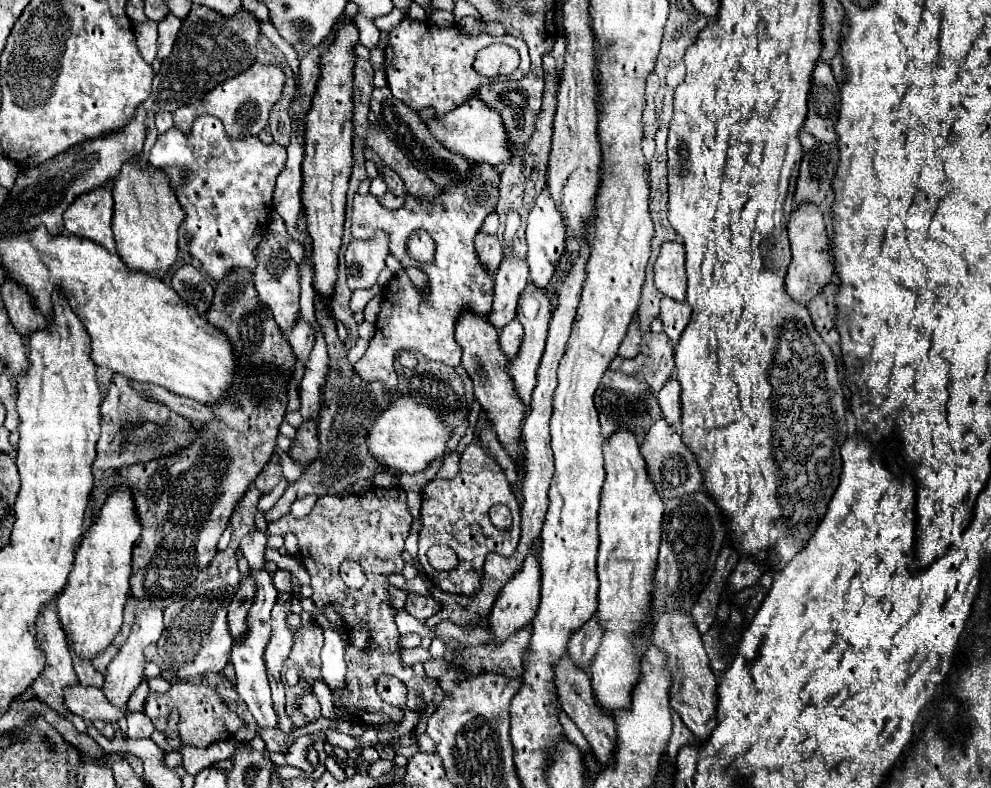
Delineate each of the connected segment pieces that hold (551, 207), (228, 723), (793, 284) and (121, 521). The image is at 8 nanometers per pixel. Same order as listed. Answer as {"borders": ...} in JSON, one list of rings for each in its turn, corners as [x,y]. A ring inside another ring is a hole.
{"borders":[[[[544,186],[544,190],[538,194],[534,208],[530,210],[528,216],[528,228],[526,228],[526,242],[528,242],[528,266],[530,266],[530,282],[536,286],[546,288],[552,274],[556,272],[558,260],[564,254],[564,224],[562,224],[562,216],[548,192],[548,188]]],[[[176,682],[164,694],[150,694],[146,708],[144,708],[144,712],[152,720],[154,728],[160,730],[160,732],[164,732],[168,728],[166,724],[170,720],[172,710],[178,710],[178,716],[180,716],[180,722],[178,722],[180,742],[186,744],[186,746],[194,746],[194,748],[206,748],[212,742],[228,740],[228,738],[234,736],[234,732],[238,732],[244,726],[244,720],[220,700],[220,696],[214,688],[208,688],[208,686]]],[[[798,204],[798,208],[792,212],[788,222],[788,236],[792,246],[792,264],[788,266],[786,274],[786,290],[788,294],[800,302],[808,304],[832,278],[834,268],[830,262],[830,240],[826,234],[824,214],[816,204]]],[[[124,488],[108,494],[104,510],[94,524],[88,526],[76,552],[68,584],[58,596],[58,618],[66,634],[68,646],[78,656],[92,660],[102,654],[122,628],[124,606],[130,596],[130,572],[132,572],[132,546],[140,536],[140,522],[132,512],[132,498]]]]}

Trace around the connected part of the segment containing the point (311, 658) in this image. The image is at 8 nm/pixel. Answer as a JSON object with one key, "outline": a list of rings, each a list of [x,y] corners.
{"outline":[[[316,620],[302,626],[294,636],[294,646],[290,658],[302,668],[302,678],[306,686],[312,686],[314,680],[320,680],[320,650],[324,646],[322,628]]]}

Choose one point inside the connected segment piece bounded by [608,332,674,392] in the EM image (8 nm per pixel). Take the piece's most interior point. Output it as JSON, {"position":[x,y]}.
{"position":[655,361]}

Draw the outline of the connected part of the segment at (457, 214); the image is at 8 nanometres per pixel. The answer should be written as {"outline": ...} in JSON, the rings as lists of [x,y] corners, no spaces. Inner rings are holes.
{"outline":[[[470,164],[470,174],[464,180],[464,186],[448,186],[442,190],[442,194],[428,202],[426,198],[416,198],[406,194],[406,200],[402,204],[402,208],[398,210],[386,210],[382,206],[378,206],[378,202],[374,202],[374,206],[360,206],[360,212],[354,212],[354,220],[352,220],[352,236],[356,240],[368,240],[374,238],[376,232],[384,232],[390,238],[390,254],[394,254],[404,266],[414,266],[418,270],[422,270],[428,276],[428,296],[420,294],[418,288],[412,284],[412,280],[408,277],[406,269],[403,268],[396,273],[387,285],[383,288],[382,310],[378,314],[378,322],[376,322],[376,334],[370,340],[370,346],[366,350],[366,354],[354,364],[356,372],[368,380],[382,380],[386,384],[386,388],[390,390],[393,396],[397,394],[398,376],[394,373],[394,364],[396,354],[400,354],[400,350],[412,350],[412,352],[420,352],[424,354],[428,360],[438,360],[444,362],[446,366],[458,366],[460,364],[460,356],[462,356],[462,348],[458,346],[456,338],[454,338],[454,326],[460,318],[460,314],[464,310],[474,312],[474,314],[482,314],[486,316],[492,308],[492,288],[494,288],[494,280],[492,276],[478,264],[478,258],[474,254],[474,236],[478,232],[478,228],[482,226],[484,218],[492,212],[496,212],[496,204],[498,204],[498,184],[500,184],[500,172],[498,168],[490,166],[490,164]],[[414,230],[428,230],[428,234],[432,236],[432,240],[436,242],[436,258],[430,266],[420,266],[416,260],[412,260],[406,252],[406,242],[410,238],[410,234]]]}

